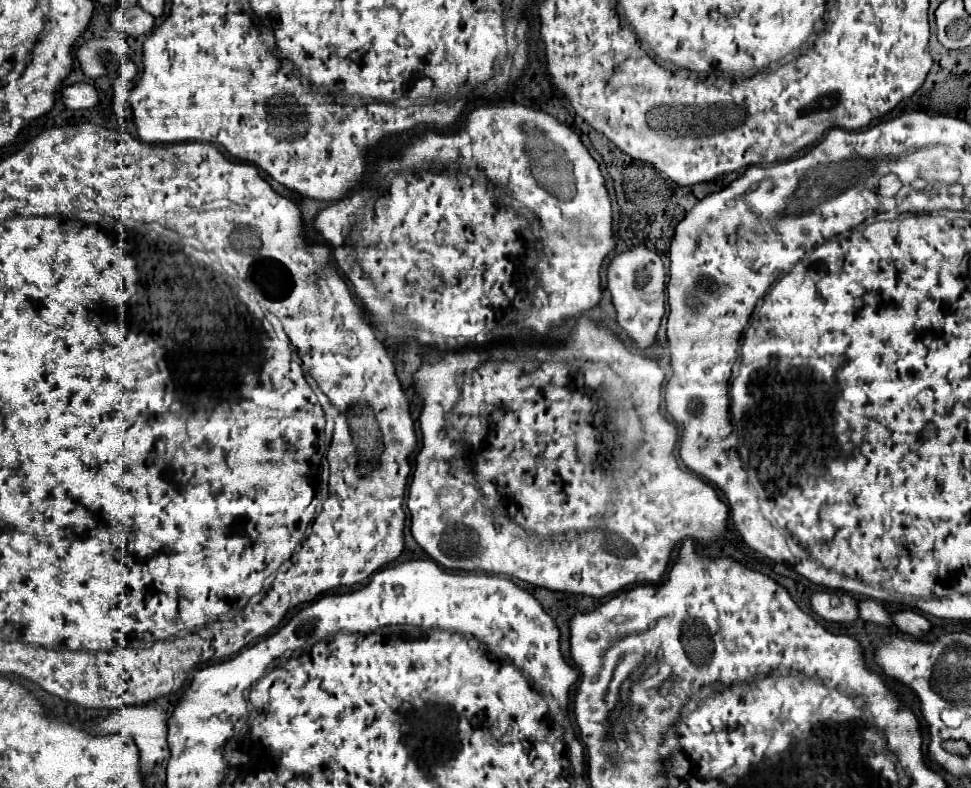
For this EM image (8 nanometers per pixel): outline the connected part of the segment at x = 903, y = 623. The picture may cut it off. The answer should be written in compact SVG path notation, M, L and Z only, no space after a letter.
M902 610L902 612L896 612L892 614L892 622L904 632L904 634L910 634L910 636L916 636L916 638L922 638L928 634L930 630L930 622L916 614L914 610Z

